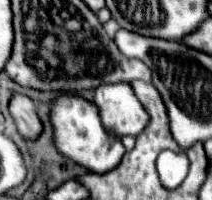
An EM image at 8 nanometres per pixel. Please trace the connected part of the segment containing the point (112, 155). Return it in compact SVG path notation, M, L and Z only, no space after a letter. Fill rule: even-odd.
M57 95L51 101L49 123L53 127L53 145L57 151L81 167L91 169L93 173L107 173L115 169L125 153L121 137L111 137L111 133L103 129L99 109L95 109L93 101L87 101L81 95Z

